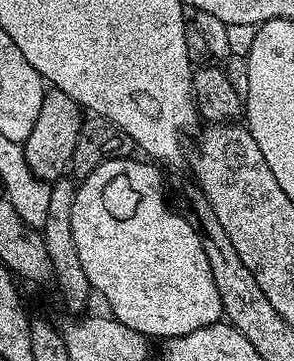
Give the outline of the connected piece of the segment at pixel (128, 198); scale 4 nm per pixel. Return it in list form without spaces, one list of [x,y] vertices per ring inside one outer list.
[[[118,157],[106,161],[78,182],[72,227],[81,266],[92,290],[107,300],[110,316],[126,327],[150,339],[189,335],[189,331],[209,327],[221,320],[221,295],[217,295],[217,283],[213,283],[213,271],[209,271],[209,259],[205,259],[205,247],[198,229],[182,212],[174,213],[167,206],[163,198],[163,177],[155,170],[158,168],[146,160],[135,160]]]

